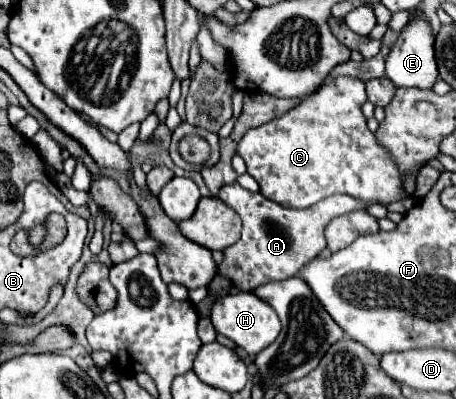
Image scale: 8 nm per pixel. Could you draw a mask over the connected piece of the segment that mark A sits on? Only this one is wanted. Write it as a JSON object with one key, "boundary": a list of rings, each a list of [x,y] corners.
{"boundary":[[[238,183],[220,189],[220,199],[240,215],[242,237],[232,247],[224,249],[224,261],[218,265],[218,273],[232,279],[232,283],[242,291],[252,291],[258,285],[298,275],[298,271],[326,247],[324,227],[334,217],[374,205],[358,199],[346,199],[346,195],[332,195],[308,209],[288,209],[266,199],[262,193],[242,189]]]}

